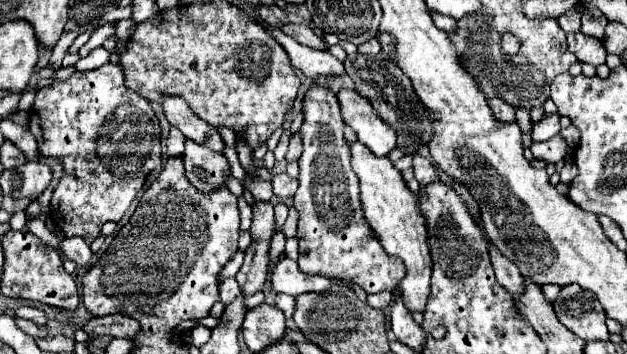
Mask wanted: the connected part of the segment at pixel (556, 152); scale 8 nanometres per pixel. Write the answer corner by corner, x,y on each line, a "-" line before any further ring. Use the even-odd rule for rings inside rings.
560,133
554,135
554,137
548,139
548,141
532,143
530,151
532,151
532,155
534,155
536,159
540,159
540,161
544,161
544,163
564,161
564,159
568,157
568,153
570,153
568,143
566,143
566,139
564,139

